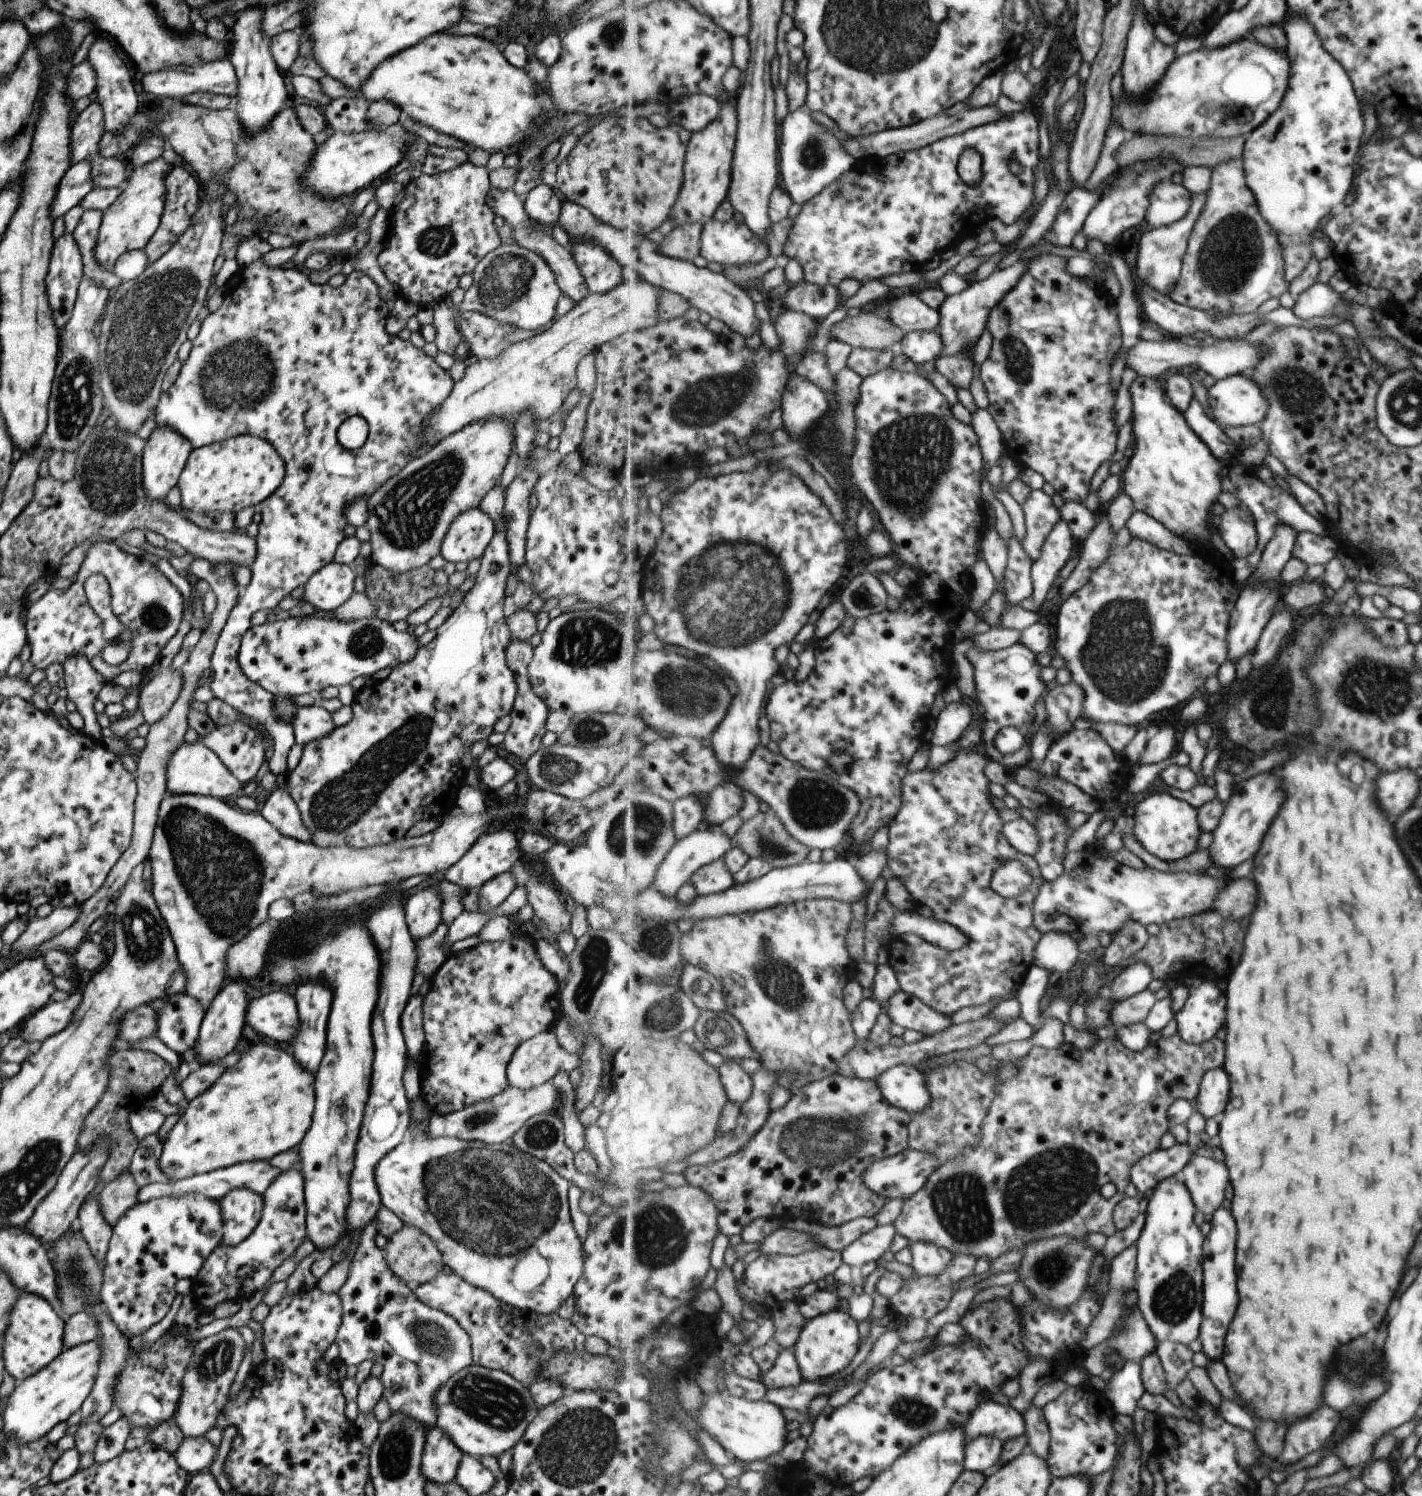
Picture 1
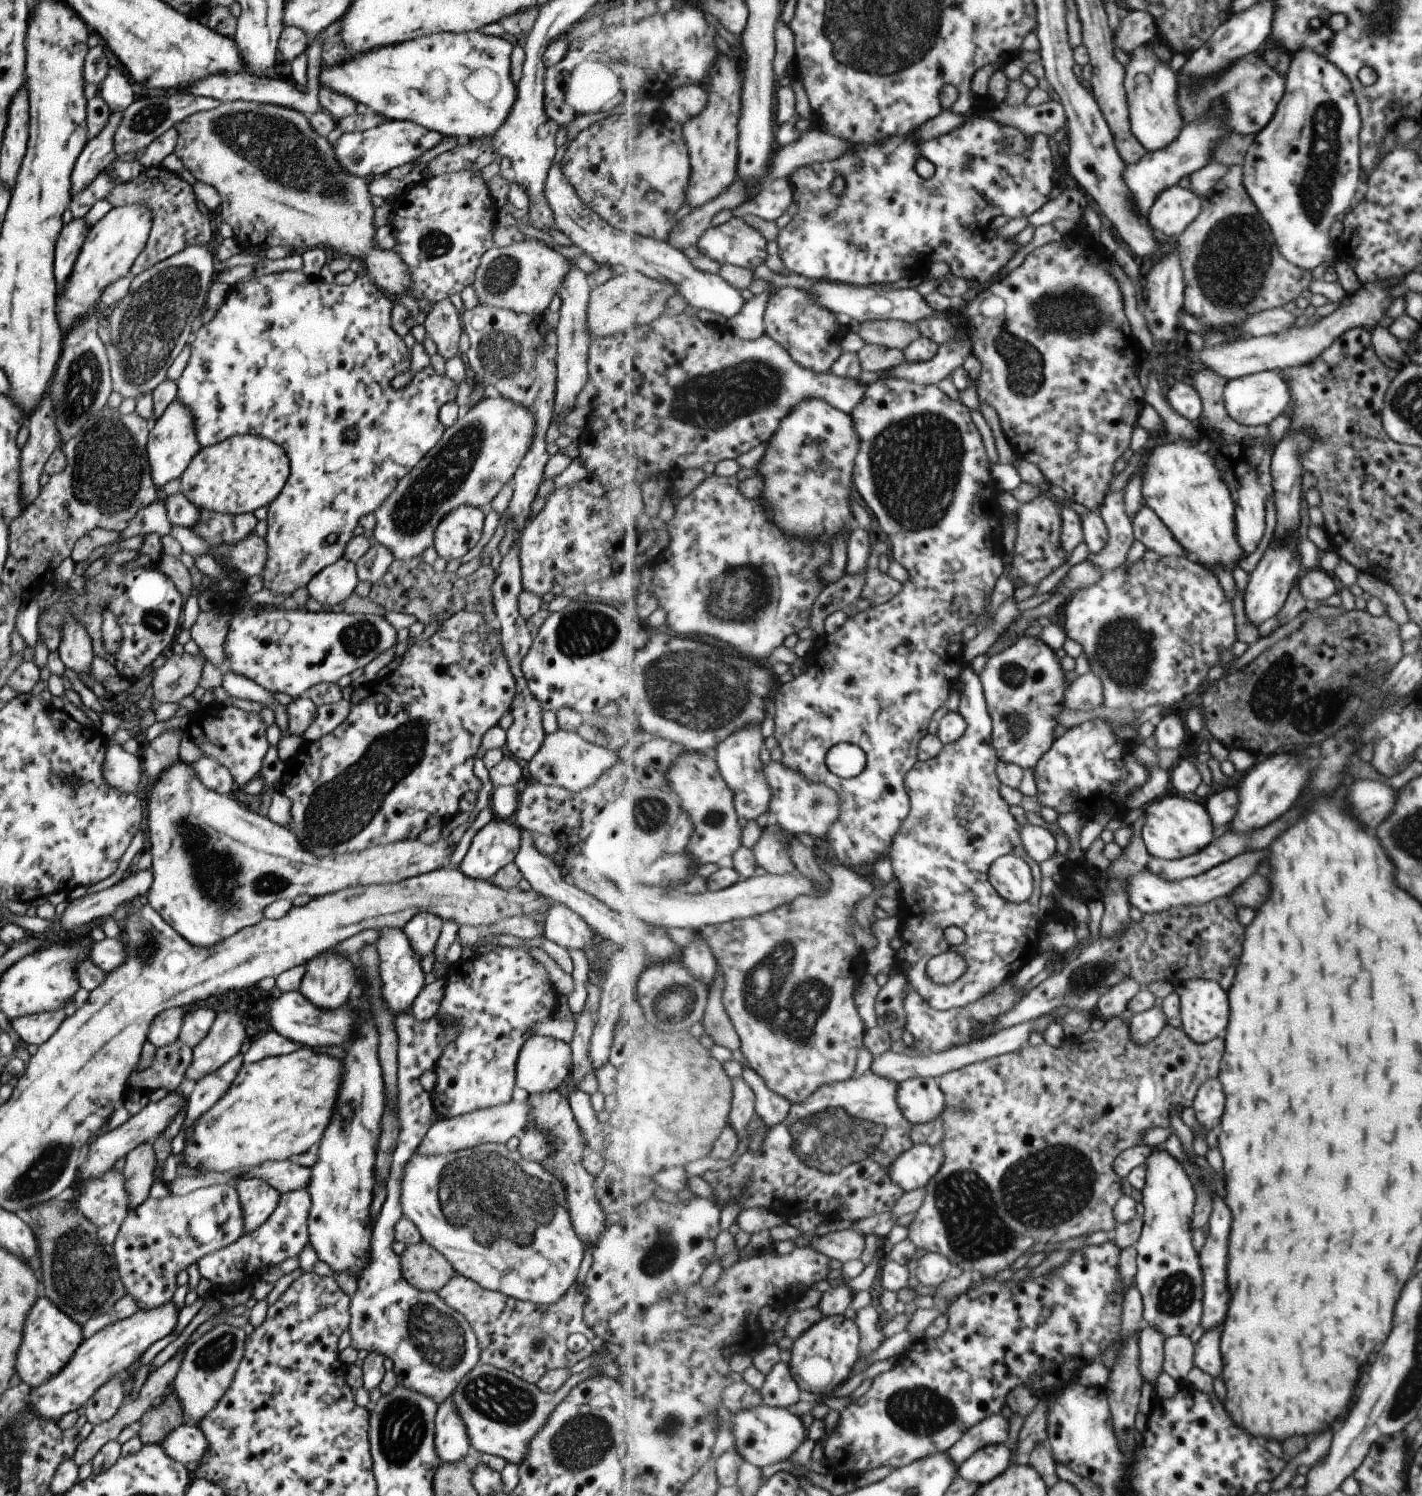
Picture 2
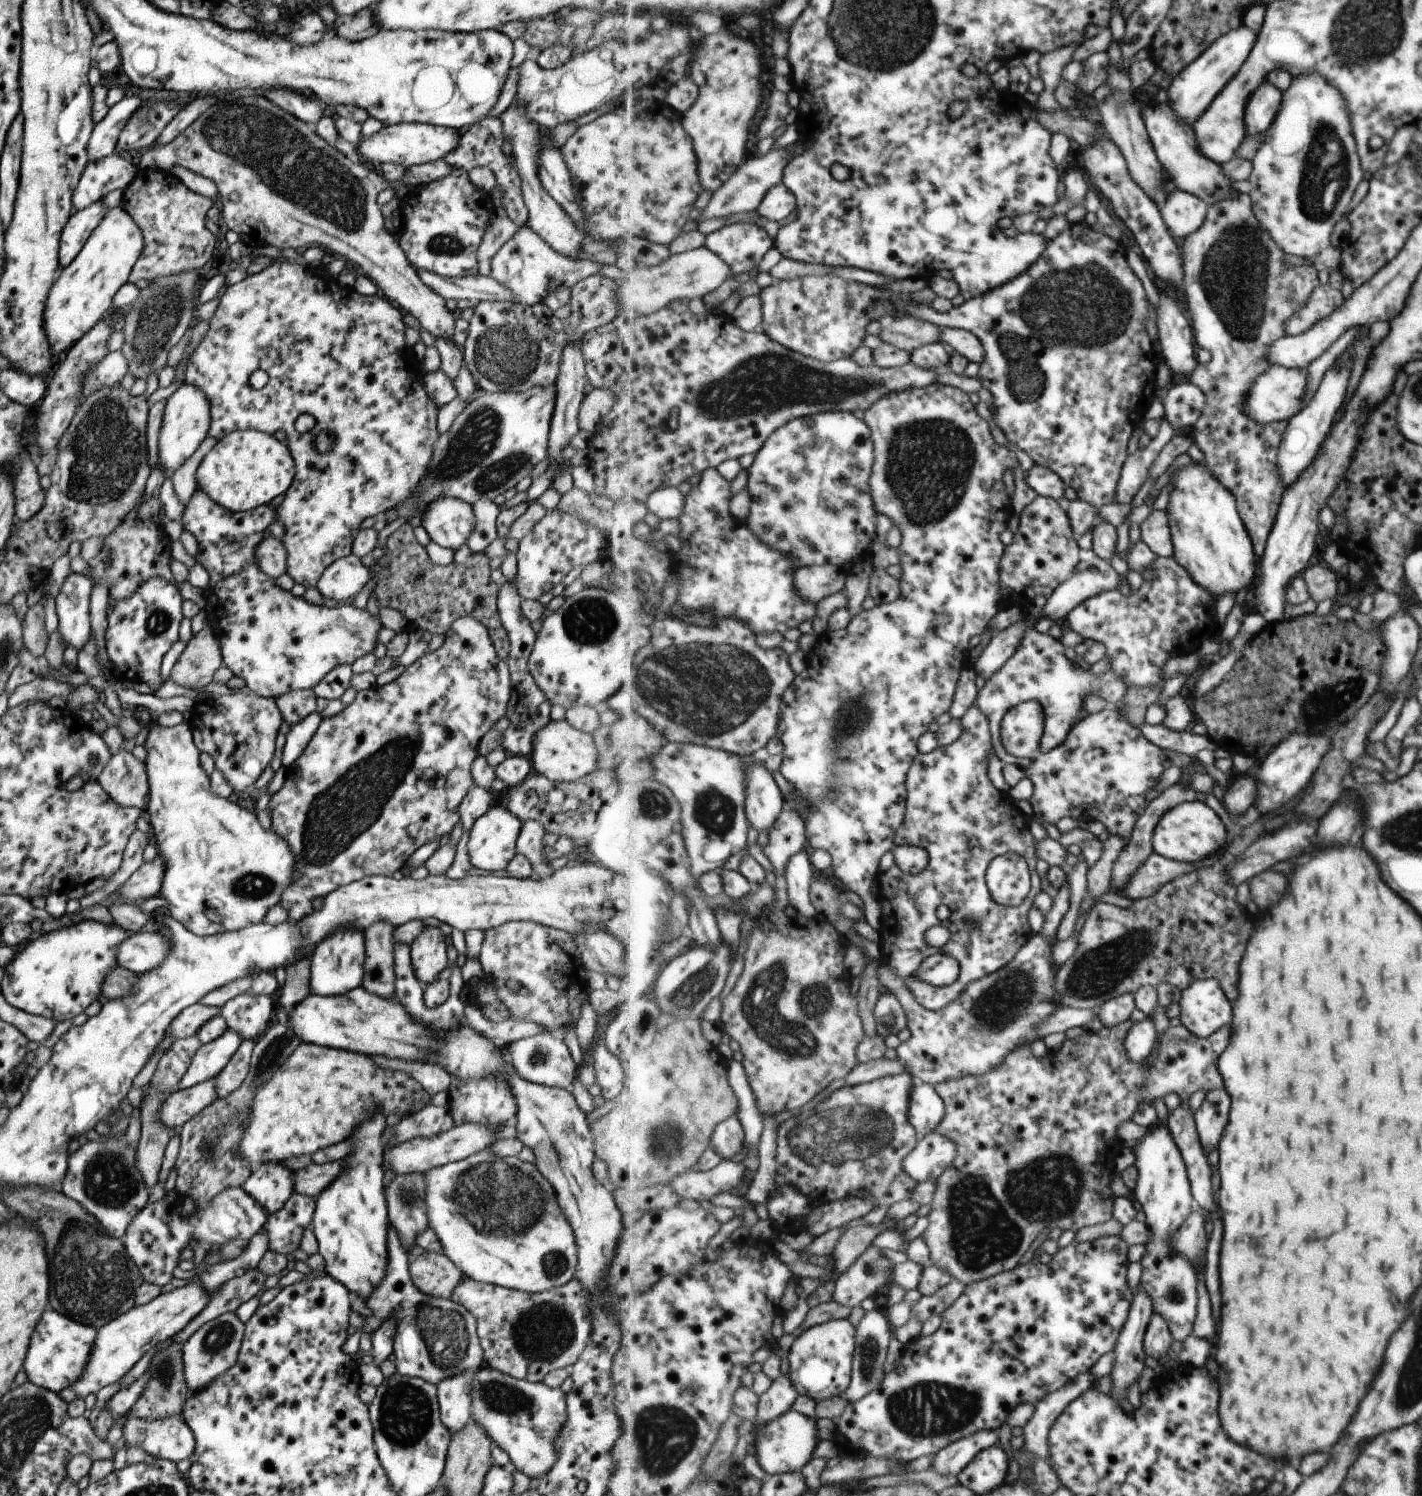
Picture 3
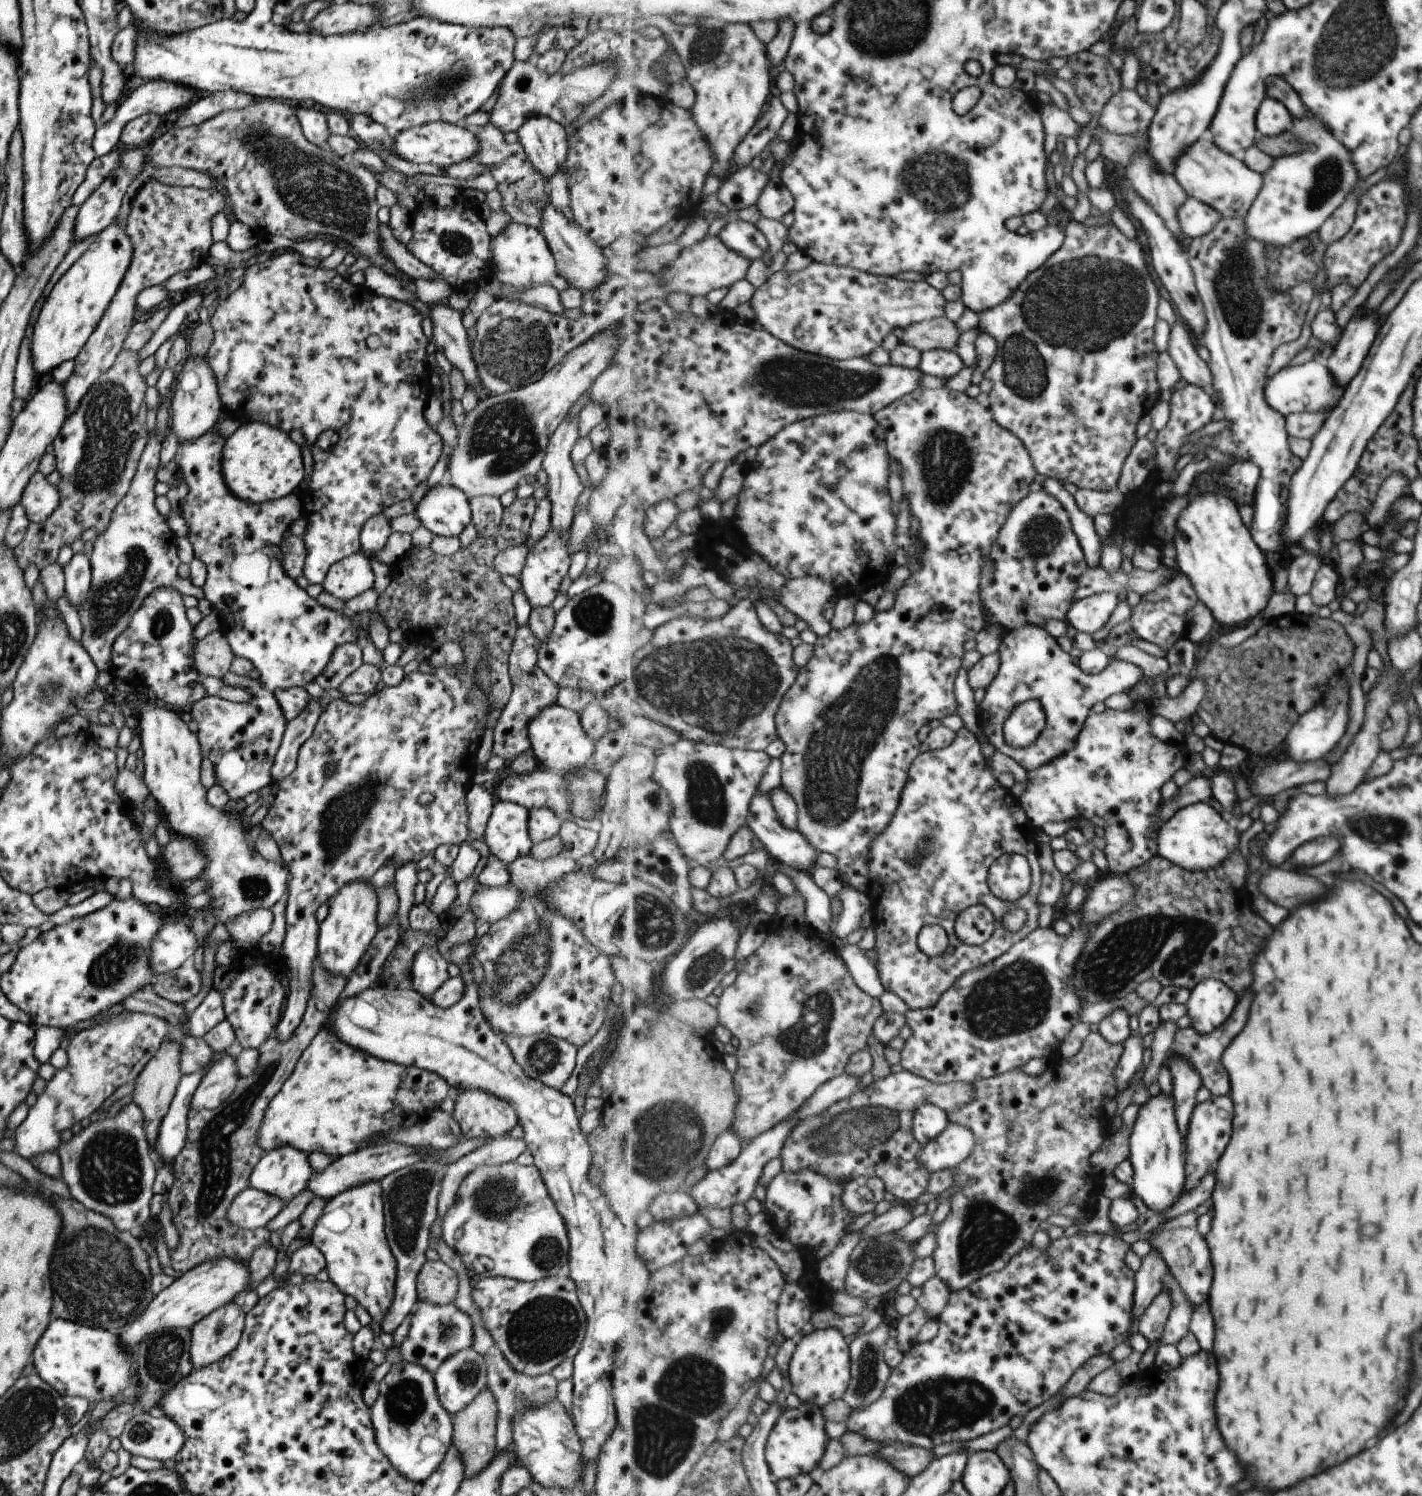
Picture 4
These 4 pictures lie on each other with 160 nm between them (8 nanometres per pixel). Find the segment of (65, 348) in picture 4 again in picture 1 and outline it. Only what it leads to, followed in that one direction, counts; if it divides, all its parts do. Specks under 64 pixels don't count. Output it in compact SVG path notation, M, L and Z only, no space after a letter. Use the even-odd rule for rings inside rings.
M161 158L143 166L130 168L119 196L103 212L93 247L94 261L106 271L111 271L117 257L124 252L142 250L155 232L164 201L164 176L171 170Z

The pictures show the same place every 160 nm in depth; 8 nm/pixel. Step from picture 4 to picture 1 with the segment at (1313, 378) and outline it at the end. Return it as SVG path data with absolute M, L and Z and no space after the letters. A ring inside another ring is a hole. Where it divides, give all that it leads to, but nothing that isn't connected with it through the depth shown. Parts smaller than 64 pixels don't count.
M1251 374L1219 379L1208 391L1213 420L1220 425L1260 425L1268 416L1270 400Z

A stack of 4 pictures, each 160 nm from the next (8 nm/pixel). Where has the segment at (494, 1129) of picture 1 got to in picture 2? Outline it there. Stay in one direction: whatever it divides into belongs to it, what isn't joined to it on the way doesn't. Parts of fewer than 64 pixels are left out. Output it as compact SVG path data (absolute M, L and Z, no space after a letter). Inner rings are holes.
M511 1099L505 1104L492 1106L488 1109L477 1109L453 1118L437 1118L423 1135L421 1142L417 1145L416 1153L426 1157L431 1155L445 1156L447 1153L470 1149L478 1144L487 1144L487 1142L505 1144L512 1136L519 1136L524 1130L528 1110L529 1105L526 1103L526 1099L522 1102L514 1102Z

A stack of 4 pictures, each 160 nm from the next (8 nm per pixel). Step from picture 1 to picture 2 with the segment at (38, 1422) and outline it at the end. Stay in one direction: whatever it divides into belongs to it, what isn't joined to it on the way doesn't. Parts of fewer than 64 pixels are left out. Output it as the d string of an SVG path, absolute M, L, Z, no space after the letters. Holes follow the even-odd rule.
M167 1301L152 1309L137 1309L130 1317L108 1324L89 1338L83 1338L73 1356L55 1376L38 1387L30 1388L30 1409L38 1417L57 1422L64 1414L81 1408L101 1385L115 1376L123 1375L125 1369L138 1360L153 1342L171 1333L177 1314L179 1309L172 1301Z

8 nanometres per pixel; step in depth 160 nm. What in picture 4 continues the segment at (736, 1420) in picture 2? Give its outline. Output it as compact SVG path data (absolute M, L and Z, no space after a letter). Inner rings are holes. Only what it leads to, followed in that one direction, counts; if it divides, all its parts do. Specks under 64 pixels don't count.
M801 1403L797 1408L785 1409L766 1445L767 1464L776 1480L797 1478L801 1474L818 1475L821 1460L830 1442L825 1422L822 1409L811 1403Z

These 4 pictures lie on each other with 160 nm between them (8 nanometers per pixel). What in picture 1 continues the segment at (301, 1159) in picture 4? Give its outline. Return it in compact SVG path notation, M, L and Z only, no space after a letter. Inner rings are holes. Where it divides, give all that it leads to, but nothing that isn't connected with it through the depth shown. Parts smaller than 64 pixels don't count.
M243 1187L230 1190L218 1203L222 1216L219 1245L238 1245L257 1226L263 1208L263 1197Z

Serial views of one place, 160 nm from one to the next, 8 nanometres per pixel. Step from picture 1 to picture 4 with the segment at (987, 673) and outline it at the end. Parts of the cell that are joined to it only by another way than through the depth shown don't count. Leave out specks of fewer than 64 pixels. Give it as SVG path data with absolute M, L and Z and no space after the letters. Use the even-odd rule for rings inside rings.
M1045 627L1011 629L1002 637L998 650L1001 654L1001 668L980 702L980 726L995 748L1015 760L1026 772L1036 771L1073 750L1091 714L1091 708L1114 694L1129 693L1143 678L1140 666L1117 657L1110 659L1110 665L1103 672L1085 672L1080 665L1073 664L1071 654L1065 652L1059 642L1055 642L1056 638ZM1032 699L1040 700L1046 709L1045 728L1034 745L1027 749L1013 748L1005 740L1005 722L1019 704Z

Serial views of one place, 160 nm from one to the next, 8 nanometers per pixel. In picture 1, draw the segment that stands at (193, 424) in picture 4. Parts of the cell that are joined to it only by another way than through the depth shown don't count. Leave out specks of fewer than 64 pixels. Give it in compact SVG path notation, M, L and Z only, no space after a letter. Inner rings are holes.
M157 426L145 440L142 448L142 489L147 498L161 501L170 488L176 485L178 476L185 466L192 446L176 430L168 426Z

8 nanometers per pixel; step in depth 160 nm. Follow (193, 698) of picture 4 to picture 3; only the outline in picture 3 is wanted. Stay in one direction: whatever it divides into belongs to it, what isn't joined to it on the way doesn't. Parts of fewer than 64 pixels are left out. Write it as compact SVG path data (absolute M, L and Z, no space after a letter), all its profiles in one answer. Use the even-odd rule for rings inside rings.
M150 578L138 586L138 590L124 601L114 603L106 614L104 649L114 671L127 682L145 682L156 690L162 685L159 679L159 663L163 654L178 640L177 628L181 622L182 596L179 589L165 579Z

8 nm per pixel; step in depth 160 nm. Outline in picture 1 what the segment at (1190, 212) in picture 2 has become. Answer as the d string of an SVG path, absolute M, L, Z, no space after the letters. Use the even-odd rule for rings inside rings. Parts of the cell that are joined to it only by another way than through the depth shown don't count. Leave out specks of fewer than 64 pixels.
M1171 180L1161 181L1152 192L1152 196L1149 197L1149 201L1152 204L1148 206L1146 221L1155 228L1166 227L1179 222L1181 219L1187 217L1188 212L1192 209L1192 195L1192 192L1188 188L1185 188L1183 184L1175 184Z

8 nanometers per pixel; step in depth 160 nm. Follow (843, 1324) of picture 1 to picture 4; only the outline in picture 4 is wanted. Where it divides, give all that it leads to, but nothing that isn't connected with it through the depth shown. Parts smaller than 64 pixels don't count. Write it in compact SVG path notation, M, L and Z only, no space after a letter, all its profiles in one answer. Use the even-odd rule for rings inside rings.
M837 1328L815 1329L797 1344L790 1360L789 1378L792 1393L803 1403L823 1409L833 1400L844 1399L852 1378L850 1340Z

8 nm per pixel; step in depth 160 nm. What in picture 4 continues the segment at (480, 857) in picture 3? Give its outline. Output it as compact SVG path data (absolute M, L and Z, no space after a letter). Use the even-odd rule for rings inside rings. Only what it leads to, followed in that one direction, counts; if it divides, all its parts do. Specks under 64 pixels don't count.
M495 802L482 839L489 854L511 864L515 858L529 853L532 844L527 833L527 818L527 809L511 802Z

